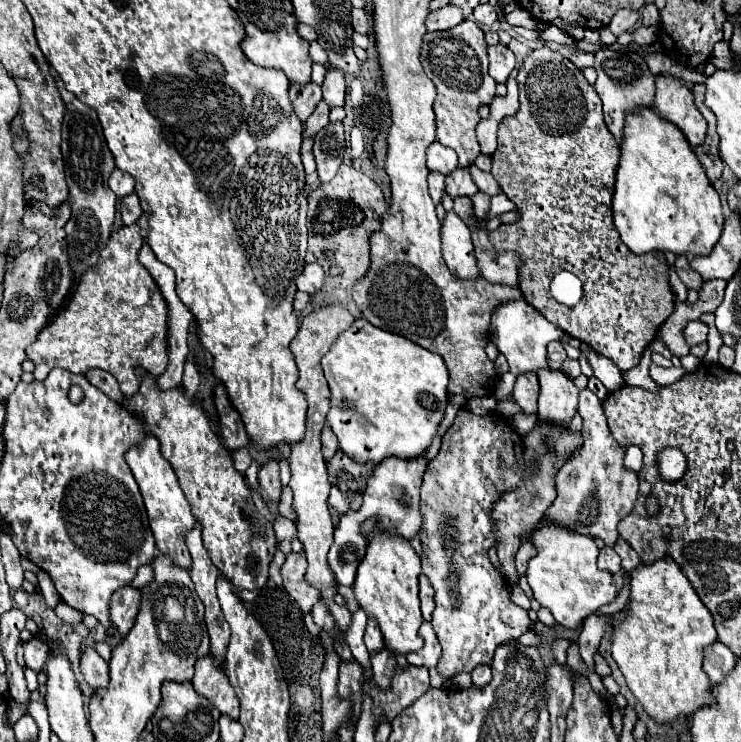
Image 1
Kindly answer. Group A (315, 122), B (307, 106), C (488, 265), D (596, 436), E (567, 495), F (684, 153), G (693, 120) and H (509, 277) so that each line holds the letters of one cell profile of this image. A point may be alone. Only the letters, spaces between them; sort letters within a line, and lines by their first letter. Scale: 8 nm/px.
A
B
C H
D E
F
G

